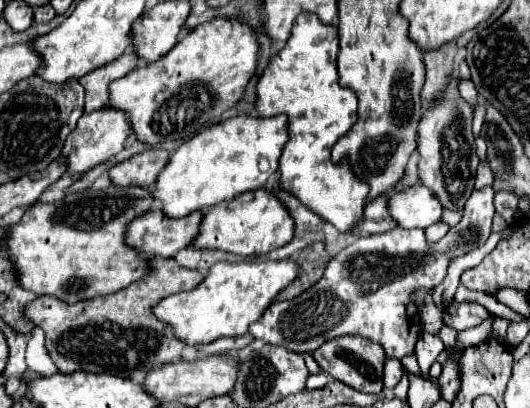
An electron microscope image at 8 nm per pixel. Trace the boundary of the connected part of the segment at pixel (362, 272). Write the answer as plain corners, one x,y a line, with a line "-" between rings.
485,187
485,189
473,191
469,201
465,203
463,219
453,229
449,229
449,233
437,243
427,243
425,235
391,235
391,231
381,233
381,235
357,237
349,247
345,247
341,253
337,253
329,261
323,279
317,285
313,285
313,289
307,289
293,301
275,301
265,311
261,321
257,321
249,327
249,333
255,339
261,339
263,343
281,345
281,347
287,347
295,353
311,353
317,347
321,347
325,341
331,341
335,337
359,335
359,337
367,337
375,343
379,343
385,349
387,357
399,359
403,355
409,355
415,351
415,343
421,335
417,305
411,301
411,295
419,289
437,287
443,281
445,271
455,257
465,255
467,251
483,245
491,233
493,213
495,213
493,189

